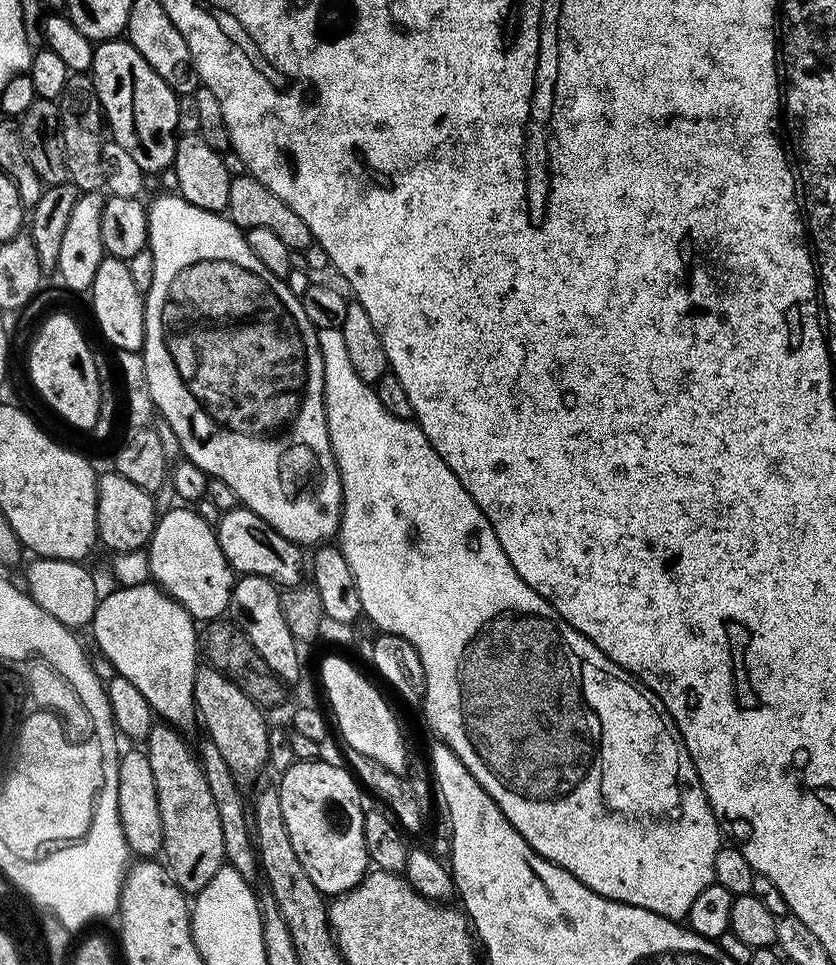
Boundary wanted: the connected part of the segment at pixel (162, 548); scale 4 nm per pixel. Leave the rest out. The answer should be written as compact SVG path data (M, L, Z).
M195 507L184 508L164 525L161 523L151 548L168 584L188 604L193 616L207 622L225 615L233 607L238 569L220 542L217 525L208 522Z

